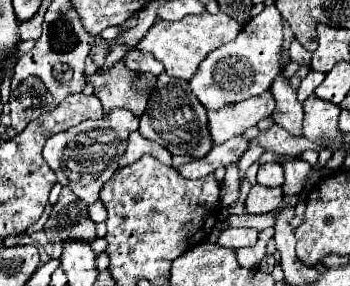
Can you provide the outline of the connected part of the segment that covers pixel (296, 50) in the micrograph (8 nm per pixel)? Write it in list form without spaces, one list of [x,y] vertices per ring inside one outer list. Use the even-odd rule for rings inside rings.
[[[293,39],[290,45],[289,55],[293,62],[296,62],[301,66],[310,66],[312,57],[311,52],[304,49],[304,47],[295,39]]]

